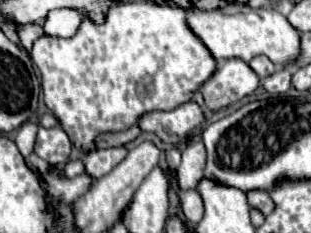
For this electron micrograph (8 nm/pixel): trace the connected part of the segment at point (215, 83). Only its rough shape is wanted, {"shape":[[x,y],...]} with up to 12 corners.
{"shape":[[223,61],[203,83],[203,99],[219,111],[259,87],[245,61]]}

